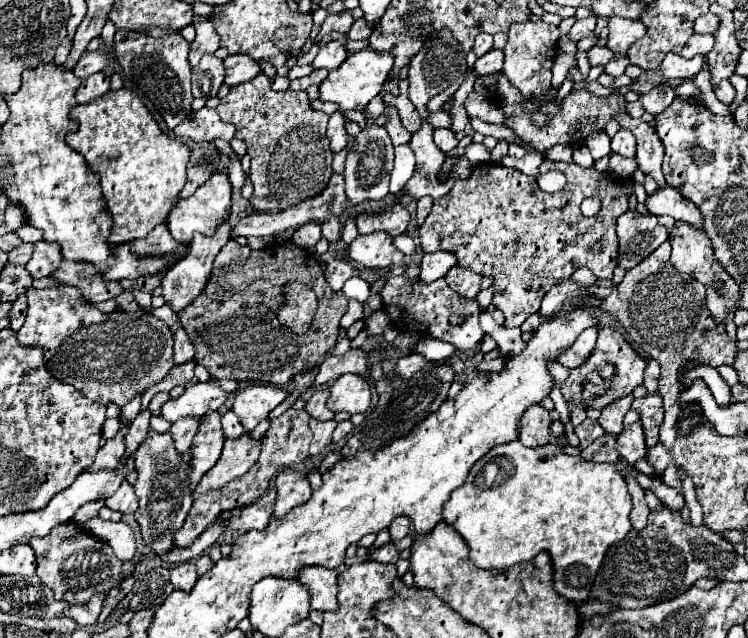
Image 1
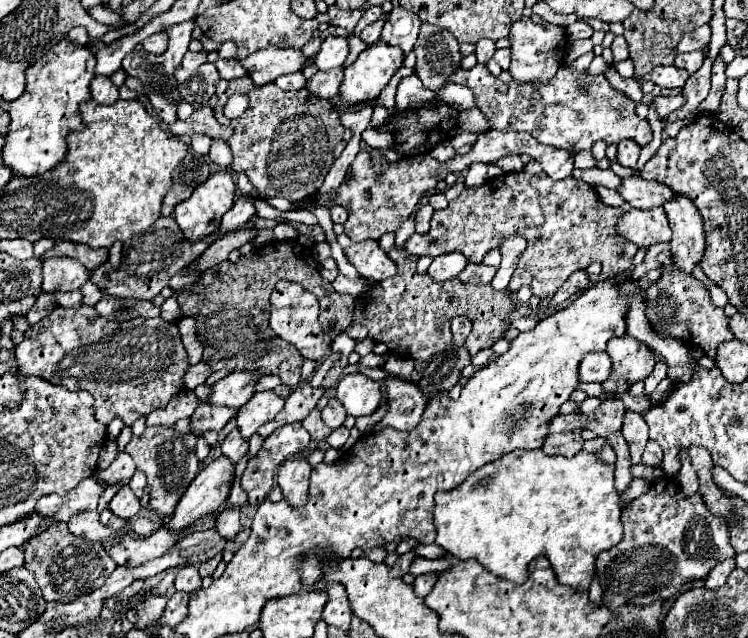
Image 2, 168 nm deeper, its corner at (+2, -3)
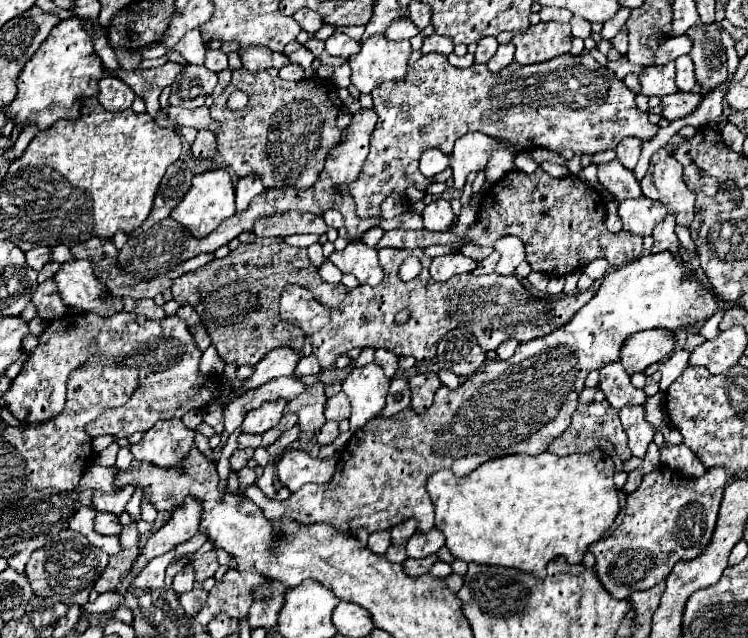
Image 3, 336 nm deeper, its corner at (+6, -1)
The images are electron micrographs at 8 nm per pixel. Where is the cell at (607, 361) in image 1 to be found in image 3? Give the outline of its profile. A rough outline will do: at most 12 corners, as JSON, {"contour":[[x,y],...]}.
{"contour":[[649,329],[629,337],[621,363],[629,375],[663,363],[675,333]]}

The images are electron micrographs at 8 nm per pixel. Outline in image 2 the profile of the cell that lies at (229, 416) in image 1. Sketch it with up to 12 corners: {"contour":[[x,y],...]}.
{"contour":[[237,427],[221,443],[223,455],[233,463],[247,453],[249,445]]}

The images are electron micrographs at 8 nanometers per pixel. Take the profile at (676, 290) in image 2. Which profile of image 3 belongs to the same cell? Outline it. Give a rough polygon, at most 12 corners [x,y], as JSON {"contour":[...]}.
{"contour":[[673,211],[653,229],[651,251],[679,253]]}

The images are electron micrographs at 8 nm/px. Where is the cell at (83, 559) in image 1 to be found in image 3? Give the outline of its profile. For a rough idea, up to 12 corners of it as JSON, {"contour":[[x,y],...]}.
{"contour":[[65,529],[27,563],[35,595],[85,605],[109,555]]}

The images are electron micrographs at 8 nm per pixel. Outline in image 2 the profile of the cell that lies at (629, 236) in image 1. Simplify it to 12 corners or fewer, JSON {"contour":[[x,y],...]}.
{"contour":[[663,207],[631,209],[617,233],[639,249],[669,241],[671,227]]}

